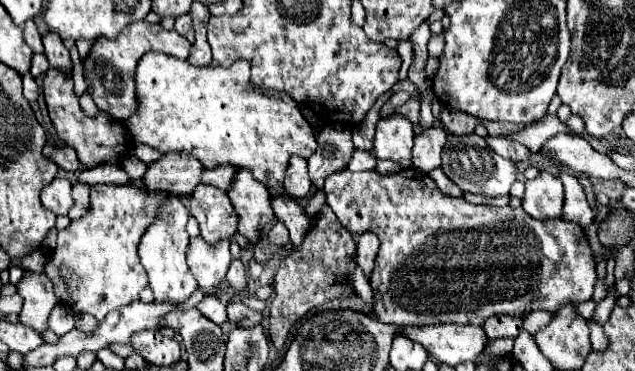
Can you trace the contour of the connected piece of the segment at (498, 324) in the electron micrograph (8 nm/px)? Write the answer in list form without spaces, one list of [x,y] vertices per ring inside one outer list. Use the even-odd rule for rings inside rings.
[[[495,315],[483,323],[483,329],[489,339],[517,337],[519,331],[523,329],[523,321],[517,317],[511,317],[511,315]]]

